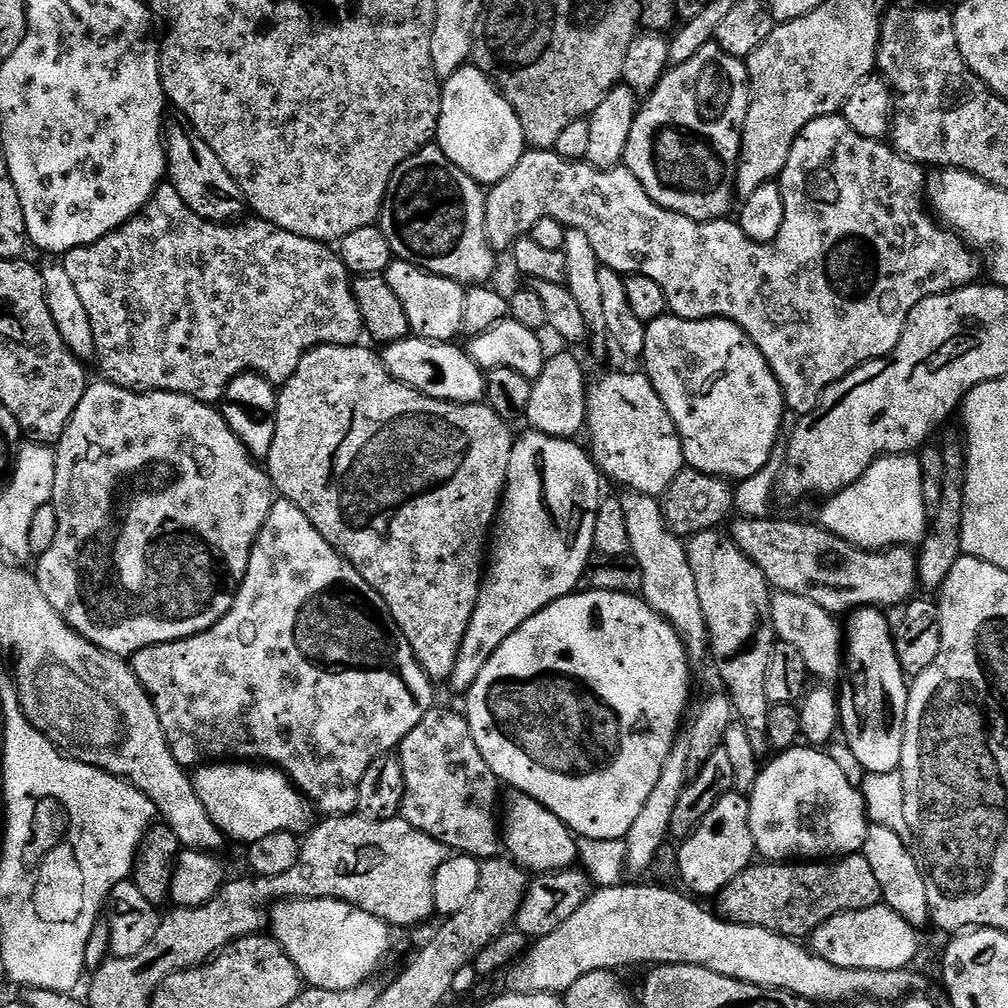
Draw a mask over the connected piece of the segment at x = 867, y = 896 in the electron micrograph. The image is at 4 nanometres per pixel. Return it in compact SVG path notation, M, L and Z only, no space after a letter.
M862 854L842 856L831 862L756 862L747 868L734 882L720 891L718 912L724 918L739 918L754 928L787 934L792 938L808 938L830 918L843 912L857 912L881 903L878 878L870 870L870 862Z

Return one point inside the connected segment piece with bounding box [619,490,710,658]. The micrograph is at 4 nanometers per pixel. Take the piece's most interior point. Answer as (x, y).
(669, 588)

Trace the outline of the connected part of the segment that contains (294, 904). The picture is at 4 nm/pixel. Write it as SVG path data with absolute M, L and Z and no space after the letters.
M277 900L271 908L271 935L314 988L350 990L369 983L392 948L394 932L390 925L354 904L341 900Z

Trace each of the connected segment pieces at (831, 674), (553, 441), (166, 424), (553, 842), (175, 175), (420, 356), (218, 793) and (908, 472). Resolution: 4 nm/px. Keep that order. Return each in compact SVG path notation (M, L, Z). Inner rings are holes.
M785 592L773 595L772 621L777 640L794 646L794 650L798 650L806 662L809 677L816 679L817 676L820 682L835 681L842 672L842 628L836 625L836 620L833 613L822 610L822 606L810 602L810 598Z
M531 430L525 433L521 440L519 437L512 445L508 482L504 485L500 510L490 536L490 559L482 576L478 602L474 606L466 638L462 638L462 646L458 650L458 662L454 662L450 684L460 694L467 693L474 686L478 674L482 674L482 666L490 662L494 650L498 650L498 646L502 646L502 642L506 642L506 638L518 630L518 626L548 604L572 595L581 587L588 571L588 561L594 555L594 518L602 499L602 473L596 467L596 461L587 447L579 448L576 445L575 439L563 440Z
M89 383L86 394L82 394L82 402L78 402L78 410L74 410L74 414L66 426L66 434L62 434L60 441L54 445L56 465L54 466L54 490L52 491L51 504L55 506L56 513L58 514L58 534L54 534L52 545L45 552L39 553L37 560L40 561L37 562L36 568L34 567L34 575L38 586L42 586L42 594L46 594L46 599L49 600L50 606L54 606L54 610L58 610L58 614L62 614L65 622L78 634L82 634L82 638L86 638L94 646L106 650L112 656L131 658L135 652L143 648L149 648L155 644L165 644L171 640L181 640L187 636L205 632L206 629L214 626L227 614L236 597L236 591L240 588L240 584L244 580L246 566L250 562L250 554L252 553L254 542L258 538L258 534L262 530L262 526L272 509L274 489L267 471L261 465L260 468L256 465L259 464L257 457L251 456L246 450L244 443L234 434L234 430L230 430L230 426L226 422L224 415L220 413L219 407L203 404L195 396L187 396L186 394L178 394L177 392L131 392L128 388L123 388L117 384L99 383Z
M507 789L502 798L502 822L505 849L509 857L521 868L534 874L543 874L560 872L577 863L579 843L575 833L572 833L552 811L529 795L516 789Z
M183 118L175 119L169 119L166 124L167 183L178 190L178 198L182 198L182 202L186 202L186 206L190 206L190 210L194 210L194 214L198 214L203 220L215 224L239 221L245 215L243 212L246 212L246 201L238 182L230 178L218 154L214 154L214 150L206 146L206 142L192 129L191 124Z
M408 335L404 340L383 345L380 361L398 382L418 390L424 396L455 404L478 404L484 400L485 369L478 367L456 342L434 342Z
M209 762L199 765L191 778L202 806L206 806L206 814L210 814L214 826L229 841L241 840L241 845L247 846L258 838L266 838L266 834L303 833L313 823L312 805L278 768L256 762Z
M903 453L899 456L883 456L867 468L862 478L850 487L837 492L825 501L826 506L819 518L821 527L835 536L868 551L883 551L890 547L913 547L912 518L920 522L920 526L929 526L930 514L922 498L922 470L920 457L913 453Z

